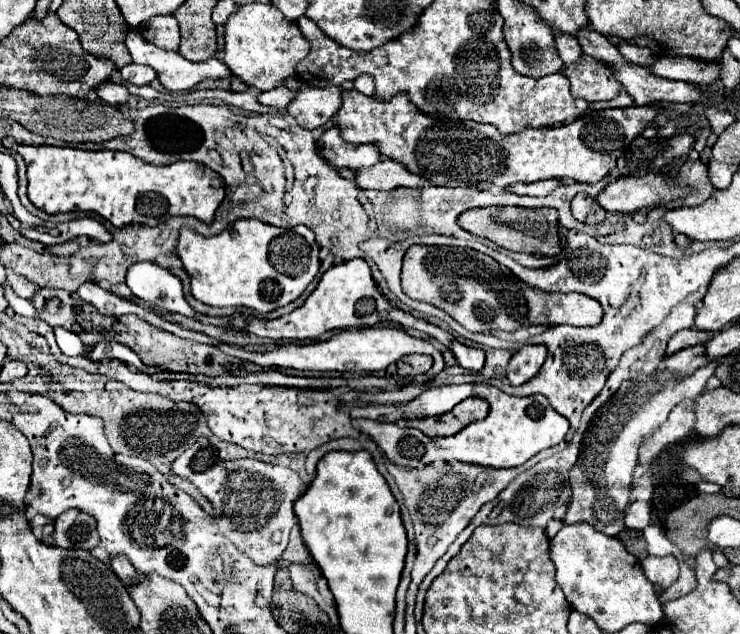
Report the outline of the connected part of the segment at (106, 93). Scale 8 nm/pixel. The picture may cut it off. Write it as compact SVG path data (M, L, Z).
M111 81L105 83L105 85L101 85L101 89L97 89L97 95L107 105L125 105L129 101L127 87L111 83Z

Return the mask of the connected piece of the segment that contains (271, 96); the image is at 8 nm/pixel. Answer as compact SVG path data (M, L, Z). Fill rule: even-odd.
M277 87L277 89L271 89L269 93L261 93L259 103L273 107L273 109L287 109L287 105L293 101L293 97L295 97L295 91L291 91L287 87Z

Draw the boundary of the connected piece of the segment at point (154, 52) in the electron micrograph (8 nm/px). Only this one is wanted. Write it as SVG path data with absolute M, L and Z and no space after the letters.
M129 31L127 33L125 45L127 45L127 49L129 49L131 57L133 57L133 63L149 65L151 69L155 69L157 79L161 81L161 85L167 91L187 91L187 89L193 89L199 81L203 81L207 77L211 77L211 79L227 79L229 77L229 69L219 59L209 59L209 61L203 61L203 63L191 63L191 61L183 59L177 51L165 51L165 49L155 47L153 43L147 43L137 31Z

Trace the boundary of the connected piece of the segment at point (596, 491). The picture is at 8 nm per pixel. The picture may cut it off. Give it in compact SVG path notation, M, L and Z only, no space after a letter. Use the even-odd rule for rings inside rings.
M711 361L709 365L705 365L705 367L697 369L695 373L687 375L685 379L681 379L681 377L673 379L671 371L659 369L657 373L653 373L653 377L651 375L639 375L637 379L621 383L619 391L593 415L593 419L591 419L585 435L583 435L581 455L569 471L569 481L571 481L573 495L571 495L571 503L567 507L567 513L565 513L565 523L585 521L585 523L593 525L597 531L601 531L605 535L611 535L611 537L617 535L625 527L625 523L623 523L625 515L623 513L625 513L625 507L629 505L629 493L631 493L631 487L633 487L633 469L637 465L637 449L639 449L643 437L647 437L659 425L663 425L669 411L677 403L681 403L683 399L693 399L695 401L705 391L705 383L715 373L715 369L717 369L717 361Z

